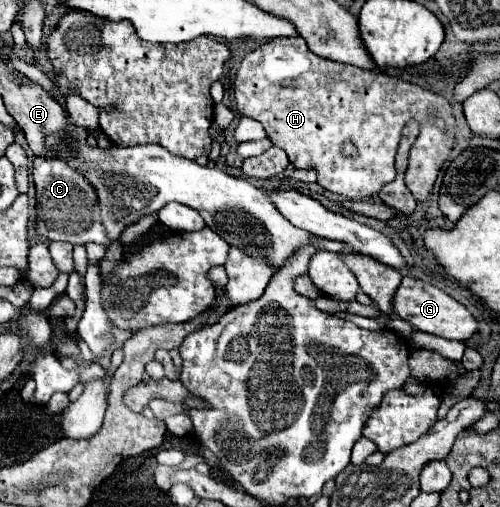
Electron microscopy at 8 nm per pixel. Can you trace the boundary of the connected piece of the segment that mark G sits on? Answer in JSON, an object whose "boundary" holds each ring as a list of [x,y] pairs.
{"boundary":[[[403,277],[399,289],[395,291],[395,297],[393,297],[393,313],[399,319],[411,323],[413,329],[431,333],[431,335],[439,335],[445,339],[467,341],[477,331],[477,321],[461,303],[457,303],[453,297],[449,297],[441,289],[429,285],[421,279],[415,279],[415,277]]]}

